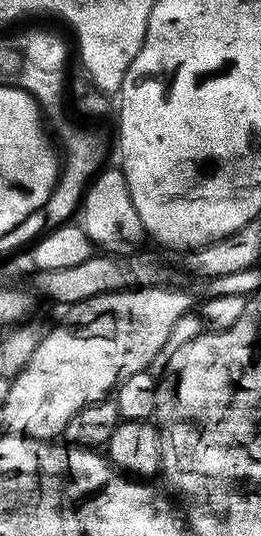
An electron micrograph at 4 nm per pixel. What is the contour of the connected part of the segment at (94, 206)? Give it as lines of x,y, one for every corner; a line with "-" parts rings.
117,167
108,169
94,177
85,193
79,210
79,224
98,250
109,255
128,255
140,246
137,244
141,240
146,240
147,234
139,219
139,211
135,211
135,203
131,203
131,191
124,173

